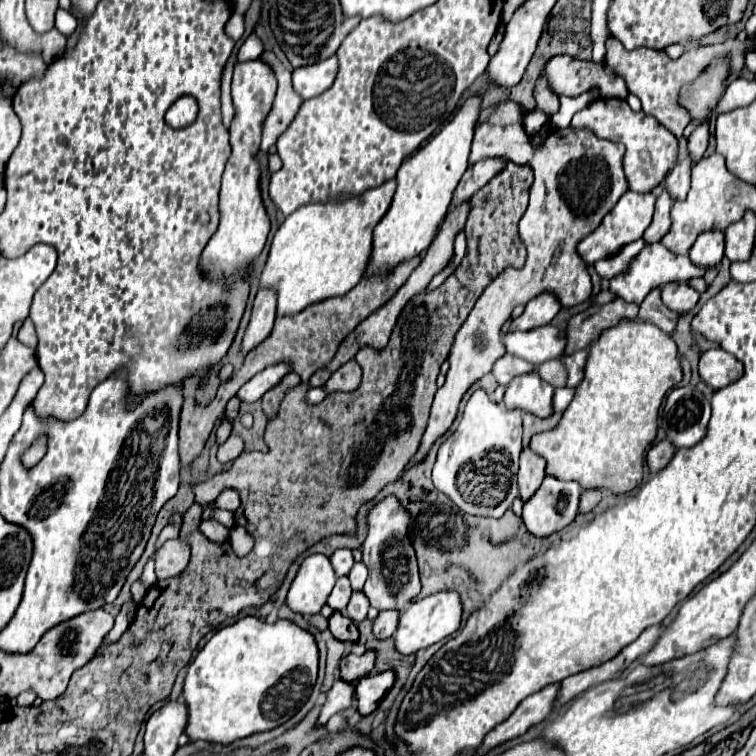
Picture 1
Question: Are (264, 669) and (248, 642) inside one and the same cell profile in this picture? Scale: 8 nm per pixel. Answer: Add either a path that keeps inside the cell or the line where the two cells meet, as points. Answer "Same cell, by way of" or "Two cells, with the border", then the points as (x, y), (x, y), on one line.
Same cell, by way of (256, 654)

